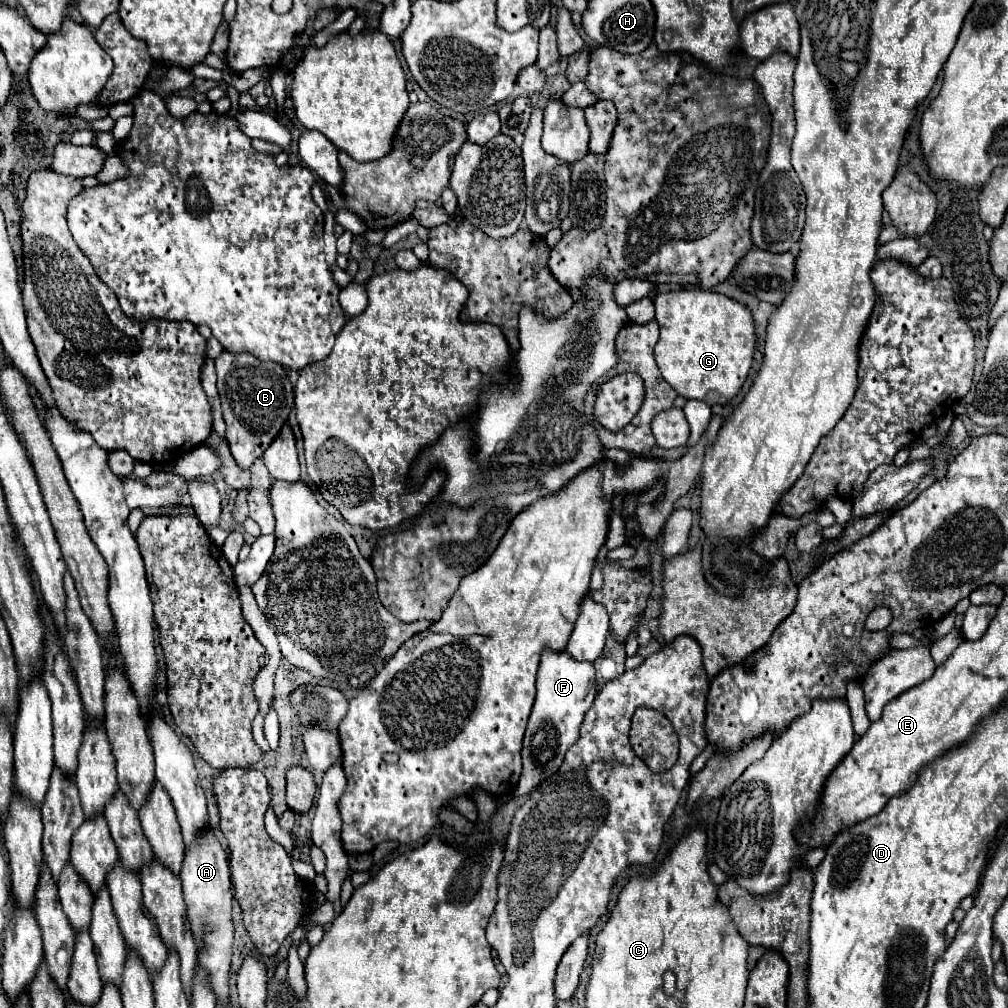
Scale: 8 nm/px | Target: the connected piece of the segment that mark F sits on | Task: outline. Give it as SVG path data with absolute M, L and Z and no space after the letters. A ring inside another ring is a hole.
M545 649L537 673L537 697L523 741L523 773L515 795L527 795L541 781L551 777L565 757L565 751L579 739L579 727L597 695L595 669L591 661L575 661L567 651Z

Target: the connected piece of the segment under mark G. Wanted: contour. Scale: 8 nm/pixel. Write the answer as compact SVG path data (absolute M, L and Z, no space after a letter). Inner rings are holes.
M703 289L659 293L655 303L655 321L659 323L661 335L655 345L655 361L663 379L685 399L699 399L707 405L727 403L741 389L747 373L753 365L755 355L755 325L753 315L741 303Z

